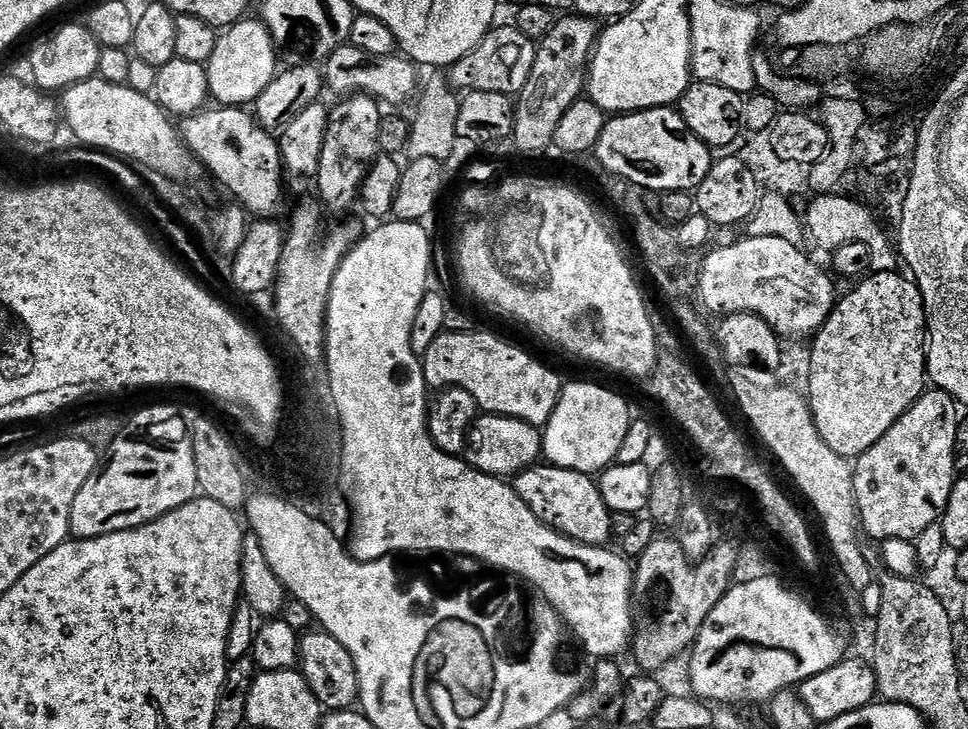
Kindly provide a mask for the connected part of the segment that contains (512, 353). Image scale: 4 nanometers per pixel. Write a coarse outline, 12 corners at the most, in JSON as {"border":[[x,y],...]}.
{"border":[[444,330],[429,389],[543,426],[562,379],[492,332]]}

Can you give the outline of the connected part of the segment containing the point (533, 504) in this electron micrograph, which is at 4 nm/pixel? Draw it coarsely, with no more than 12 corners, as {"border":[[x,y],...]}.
{"border":[[540,462],[514,487],[539,520],[595,548],[613,539],[589,473]]}

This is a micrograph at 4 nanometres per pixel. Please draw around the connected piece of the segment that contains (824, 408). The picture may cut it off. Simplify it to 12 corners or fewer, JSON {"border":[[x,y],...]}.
{"border":[[925,293],[839,297],[810,344],[822,442],[859,458],[926,391]]}

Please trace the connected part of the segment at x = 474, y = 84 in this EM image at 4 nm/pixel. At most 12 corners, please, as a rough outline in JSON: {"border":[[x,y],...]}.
{"border":[[493,27],[447,69],[457,93],[512,98],[526,86],[537,45]]}

